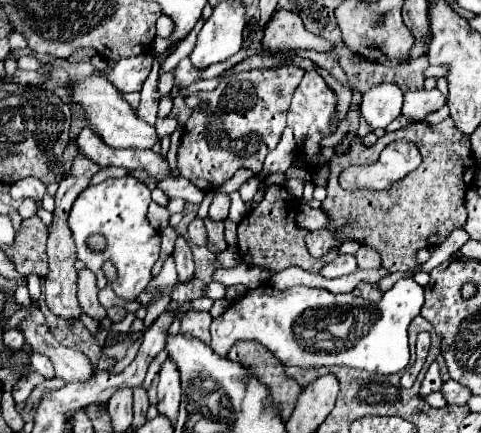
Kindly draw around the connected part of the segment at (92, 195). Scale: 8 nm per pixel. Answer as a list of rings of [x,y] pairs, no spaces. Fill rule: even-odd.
[[[121,177],[121,179],[107,179],[99,185],[87,187],[73,203],[69,211],[69,229],[73,235],[73,241],[77,245],[77,259],[81,259],[87,269],[91,269],[97,275],[97,285],[103,289],[107,285],[107,277],[101,269],[105,261],[113,261],[117,269],[117,279],[111,283],[113,291],[133,301],[151,281],[151,269],[155,261],[159,259],[159,231],[155,231],[147,221],[147,207],[151,203],[151,191],[145,183],[133,179],[133,177]],[[93,233],[101,233],[107,239],[107,249],[103,253],[93,253],[87,247],[87,237]]]

